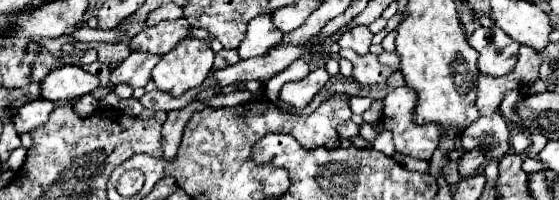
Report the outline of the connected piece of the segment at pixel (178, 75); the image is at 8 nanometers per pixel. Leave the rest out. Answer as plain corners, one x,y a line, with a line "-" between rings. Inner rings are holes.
188,36
184,42
162,56
162,60
152,70
152,80
158,90
170,92
172,96
182,96
184,92
198,88
210,68
214,52
210,40
198,40

